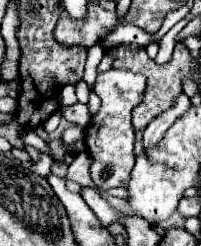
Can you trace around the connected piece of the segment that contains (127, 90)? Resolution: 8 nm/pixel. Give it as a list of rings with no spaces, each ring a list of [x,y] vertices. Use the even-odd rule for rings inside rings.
[[[108,70],[98,74],[96,84],[92,88],[100,100],[102,106],[98,114],[88,122],[84,128],[84,142],[88,148],[88,154],[92,158],[90,174],[94,184],[100,190],[110,190],[128,184],[130,172],[136,162],[134,154],[134,126],[132,126],[132,110],[142,102],[146,92],[146,76],[132,72],[132,70]]]

